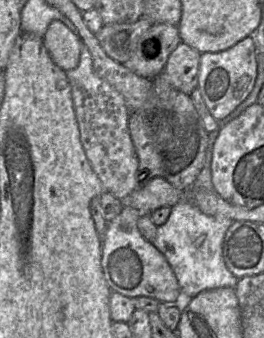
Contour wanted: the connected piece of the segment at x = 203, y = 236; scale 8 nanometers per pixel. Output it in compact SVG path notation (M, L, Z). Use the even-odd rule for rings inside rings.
M187 200L180 201L171 209L168 220L157 227L158 234L151 243L167 259L183 296L192 299L205 290L235 288L239 279L228 270L223 258L223 241L233 220L206 215Z

